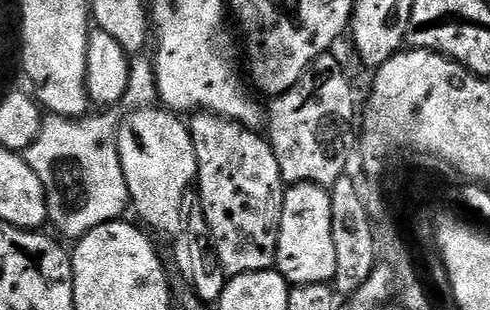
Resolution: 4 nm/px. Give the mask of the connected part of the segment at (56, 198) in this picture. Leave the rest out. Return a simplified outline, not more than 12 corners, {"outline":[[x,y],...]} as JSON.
{"outline":[[119,108],[47,114],[24,152],[70,239],[119,220]]}

